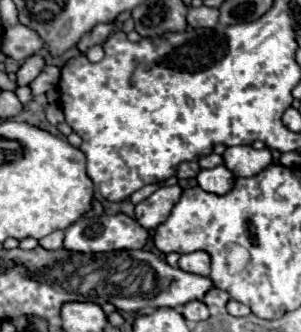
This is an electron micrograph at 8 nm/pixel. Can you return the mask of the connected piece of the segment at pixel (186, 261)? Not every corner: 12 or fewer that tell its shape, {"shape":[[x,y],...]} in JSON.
{"shape":[[204,251],[180,257],[182,271],[208,277],[210,257]]}

